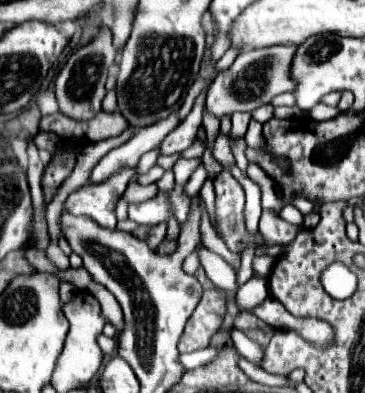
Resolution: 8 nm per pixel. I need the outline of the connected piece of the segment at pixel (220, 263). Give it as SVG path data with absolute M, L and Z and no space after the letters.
M199 244L199 260L201 260L201 266L205 268L207 278L209 278L217 288L227 290L227 292L237 290L237 286L235 286L235 280L237 280L237 278L235 278L235 270L233 270L221 256L209 252L207 248L203 248L203 246Z

